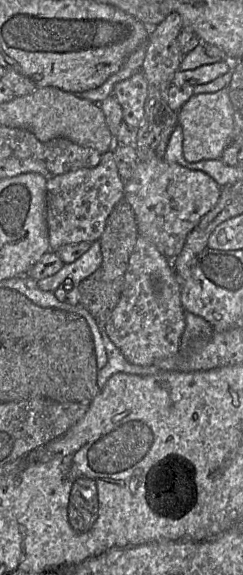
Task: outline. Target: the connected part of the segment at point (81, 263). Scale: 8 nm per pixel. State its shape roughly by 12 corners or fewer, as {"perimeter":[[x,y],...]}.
{"perimeter":[[100,241],[56,274],[38,281],[53,292],[66,279],[73,286],[93,274],[102,263]]}

